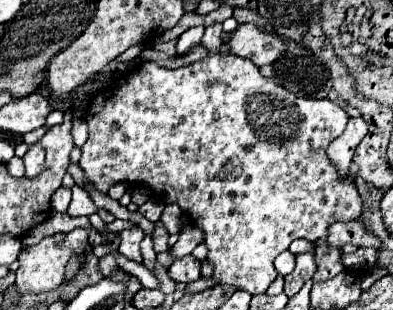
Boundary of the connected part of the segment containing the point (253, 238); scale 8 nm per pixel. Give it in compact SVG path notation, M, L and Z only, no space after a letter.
M209 54L209 56L205 56L193 64L181 66L177 70L167 70L167 68L157 66L155 62L145 62L139 68L123 74L115 84L111 84L107 90L103 90L103 94L95 96L95 100L91 102L91 108L87 112L87 122L89 122L89 138L87 138L85 146L81 148L83 154L79 160L79 166L85 170L85 178L89 182L93 182L95 188L101 192L107 192L113 182L121 182L121 180L127 180L129 184L147 184L147 186L151 186L152 196L157 198L157 201L163 202L165 205L177 204L183 212L191 214L193 224L199 230L203 230L203 234L205 234L203 244L209 250L205 260L213 266L211 278L219 286L235 286L237 290L247 290L249 294L265 294L267 286L277 276L277 272L273 268L273 260L283 250L289 248L291 240L295 240L295 238L305 238L309 242L325 240L329 224L357 220L361 214L361 198L357 194L355 184L351 184L351 180L347 180L347 178L339 178L337 170L329 164L329 158L325 154L327 146L339 134L343 134L343 130L349 122L347 112L327 98L311 100L311 98L295 96L293 92L275 84L275 80L265 78L259 72L259 68L255 64L251 64L247 58L241 58L235 54Z

